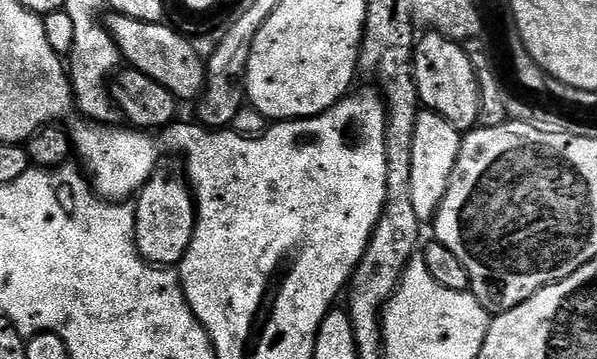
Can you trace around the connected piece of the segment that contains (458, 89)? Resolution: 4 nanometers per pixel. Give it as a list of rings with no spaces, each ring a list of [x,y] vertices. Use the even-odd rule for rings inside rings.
[[[425,33],[414,47],[412,77],[416,80],[421,107],[441,114],[457,130],[467,132],[481,121],[480,81],[476,79],[470,56],[461,43],[441,34]]]

